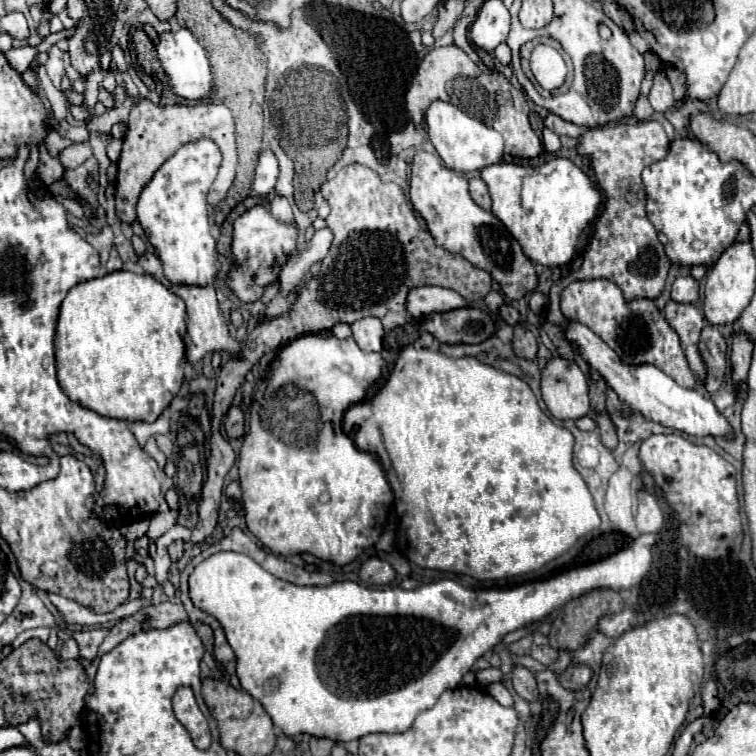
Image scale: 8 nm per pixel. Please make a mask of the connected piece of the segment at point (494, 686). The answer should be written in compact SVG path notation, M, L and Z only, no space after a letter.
M491 683L491 685L487 687L487 691L489 691L503 707L513 707L513 697L511 697L511 693L509 693L501 683Z

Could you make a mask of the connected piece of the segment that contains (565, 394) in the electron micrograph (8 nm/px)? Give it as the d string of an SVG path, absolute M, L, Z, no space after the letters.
M549 359L541 375L543 401L555 419L581 419L589 415L589 387L581 369L567 359Z

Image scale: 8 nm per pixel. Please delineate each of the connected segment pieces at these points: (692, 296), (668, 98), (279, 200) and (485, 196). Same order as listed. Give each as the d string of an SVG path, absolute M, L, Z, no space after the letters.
M681 275L671 287L671 299L677 303L695 303L699 299L699 281L691 275Z
M657 71L655 77L653 77L653 87L651 87L651 93L649 93L649 101L651 101L651 107L655 111L661 111L661 113L665 113L667 109L671 109L675 105L671 83L665 77L665 73L661 73L661 71Z
M271 197L271 213L277 221L281 223L287 223L287 225L293 225L293 211L291 211L291 205L285 197Z
M473 177L469 179L469 193L471 193L471 199L485 211L491 209L491 199L489 199L489 191L487 191L487 185L481 177Z

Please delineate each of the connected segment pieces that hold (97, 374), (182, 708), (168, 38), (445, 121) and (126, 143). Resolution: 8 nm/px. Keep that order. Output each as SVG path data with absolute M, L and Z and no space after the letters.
M115 271L75 285L61 303L55 329L57 379L65 395L101 417L121 421L157 421L183 383L187 311L185 303L151 275Z
M179 687L173 695L173 711L175 717L187 727L187 731L193 737L193 743L197 749L205 751L211 745L211 735L207 727L207 719L197 707L197 701L191 687Z
M180 28L179 31L163 33L159 39L161 41L157 45L157 57L159 57L165 73L171 79L173 93L183 97L183 99L189 99L189 101L203 99L205 95L209 95L209 91L212 91L213 86L213 74L209 57L191 31Z
M433 101L431 107L425 111L425 123L427 123L427 139L433 143L435 151L439 153L439 157L445 161L449 169L471 173L501 161L503 155L501 135L495 129L487 127L485 123L469 117L455 105L447 101Z
M139 99L129 115L129 129L123 139L123 151L117 161L118 171L115 181L115 209L117 219L121 223L133 223L137 219L137 199L143 191L143 187L153 179L155 171L185 143L193 139L215 139L223 153L223 163L219 167L219 175L213 183L213 189L209 189L209 205L219 205L225 197L229 187L235 179L235 167L237 167L237 149L235 149L235 125L231 111L225 105L211 105L211 103L197 103L197 105L171 105L161 107L149 99Z

